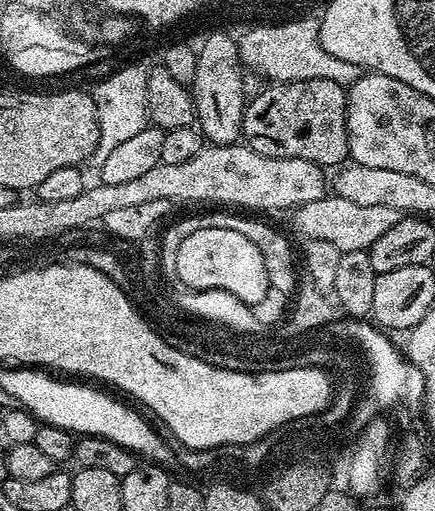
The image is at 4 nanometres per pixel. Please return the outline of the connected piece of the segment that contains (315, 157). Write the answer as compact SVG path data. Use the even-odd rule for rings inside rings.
M304 79L290 83L270 82L257 96L245 105L245 116L241 133L244 142L255 153L280 159L302 159L317 163L326 169L337 169L349 159L349 138L347 137L347 113L345 100L347 91L335 81Z

